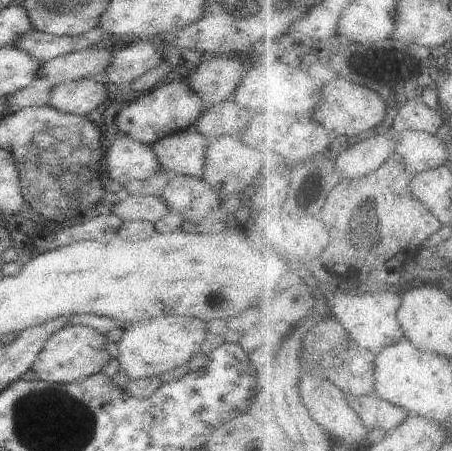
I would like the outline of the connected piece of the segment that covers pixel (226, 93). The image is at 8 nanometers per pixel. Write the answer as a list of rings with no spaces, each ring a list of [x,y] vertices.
[[[221,55],[203,61],[195,71],[189,72],[185,81],[191,91],[199,93],[205,108],[231,100],[241,79],[247,75],[247,65],[236,56]]]

